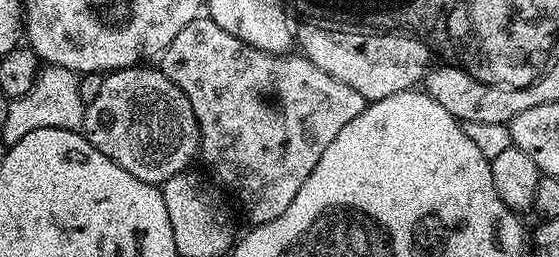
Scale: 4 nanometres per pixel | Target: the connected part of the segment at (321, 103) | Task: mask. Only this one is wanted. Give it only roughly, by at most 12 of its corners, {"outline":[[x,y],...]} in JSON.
{"outline":[[207,16],[158,69],[249,223],[282,216],[359,92]]}

